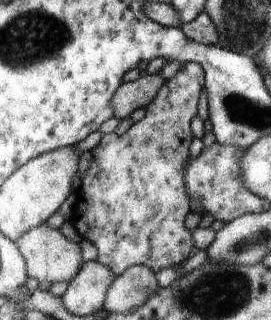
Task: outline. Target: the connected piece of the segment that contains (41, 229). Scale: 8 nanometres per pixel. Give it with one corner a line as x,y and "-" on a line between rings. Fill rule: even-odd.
48,224
35,226
34,229
28,230
23,237
17,241
19,249
26,259
27,276
36,278
39,282
48,282
48,284
56,284
60,282
68,282
79,274
82,263
82,249
79,244
67,240
60,229
53,229

